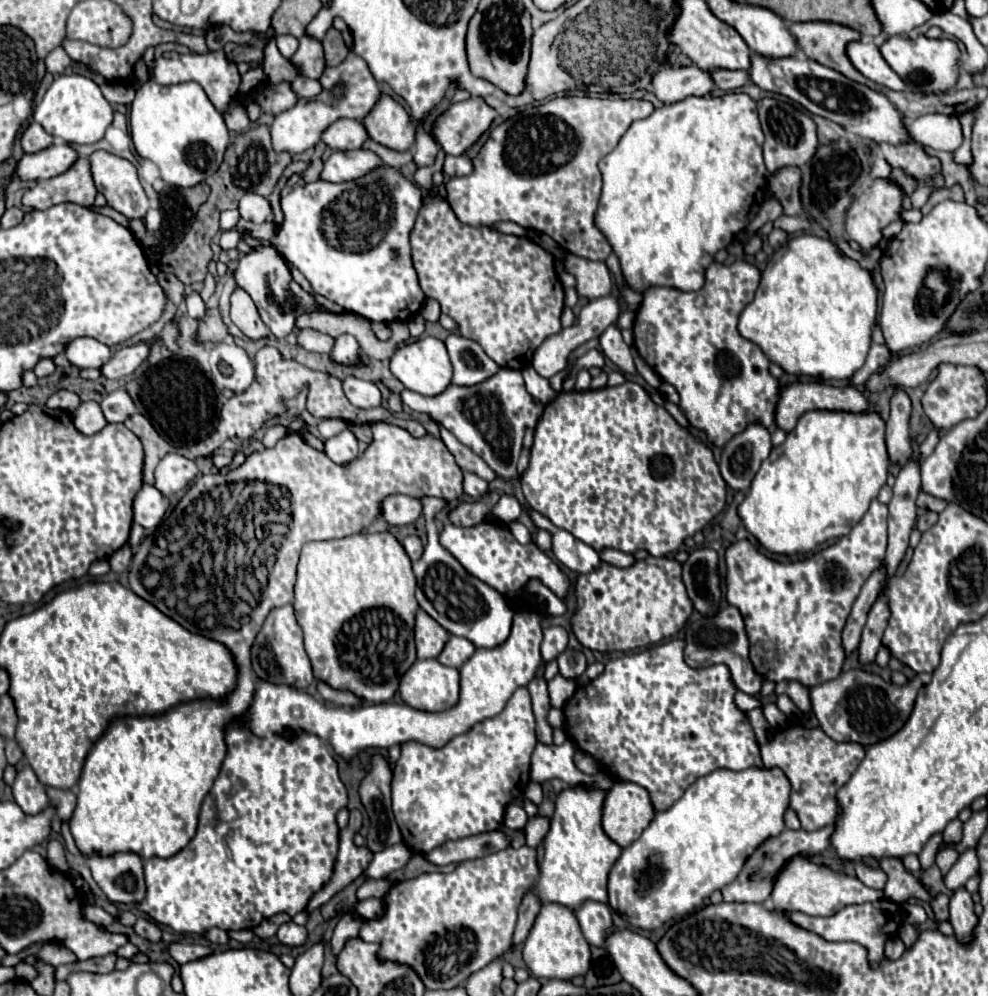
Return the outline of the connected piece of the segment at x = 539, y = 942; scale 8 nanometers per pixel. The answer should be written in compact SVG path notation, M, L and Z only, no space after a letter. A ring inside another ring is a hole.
M542 900L534 926L528 938L524 940L522 956L528 970L536 978L570 980L572 976L584 976L590 968L590 944L584 940L574 912L562 904L548 902L548 900Z

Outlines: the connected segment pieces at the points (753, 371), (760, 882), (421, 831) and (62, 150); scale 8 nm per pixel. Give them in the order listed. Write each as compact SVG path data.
M734 262L730 266L726 264L710 264L706 268L706 274L704 274L704 286L696 292L682 292L678 288L666 288L666 286L654 286L650 288L646 294L644 294L644 300L636 312L636 320L634 320L634 348L638 350L640 358L660 376L660 380L668 382L670 386L676 388L676 392L680 394L680 410L684 412L684 416L688 418L690 426L702 430L708 438L710 444L714 446L724 446L730 438L734 438L738 432L742 432L742 428L746 428L746 424L762 424L764 428L770 428L774 424L774 406L776 406L776 400L778 400L778 390L780 390L780 384L778 380L770 374L768 366L770 366L770 360L768 356L750 340L742 338L740 332L738 332L738 316L740 312L744 310L744 306L754 298L754 292L756 292L756 286L760 282L760 272L756 266L748 264L748 262Z
M826 826L822 830L816 830L816 832L806 832L806 830L786 830L782 832L780 836L776 838L768 838L758 850L756 854L752 854L744 866L744 870L740 872L740 876L728 884L726 888L722 888L722 896L726 902L766 902L770 898L770 892L772 892L772 882L778 874L778 870L796 854L804 854L804 856L810 856L810 854L818 854L822 850L826 850L830 846L830 832L834 832L834 827Z
M524 686L514 692L498 716L474 724L474 728L462 736L454 736L446 748L426 748L426 744L414 744L414 740L410 740L410 744L402 744L402 756L392 770L392 810L402 832L404 846L414 854L426 854L448 840L502 828L506 806L522 796L530 782L530 756L534 748L534 714L530 694Z
M54 142L50 148L44 148L42 152L24 154L16 164L14 178L22 182L52 178L66 172L76 162L76 158L78 154L72 146L68 146L66 142Z

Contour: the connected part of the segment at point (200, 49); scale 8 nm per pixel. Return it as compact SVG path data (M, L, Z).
M180 32L180 44L188 46L188 48L190 48L192 52L196 52L196 54L206 54L206 52L208 52L208 46L206 46L204 36L192 36L192 34Z

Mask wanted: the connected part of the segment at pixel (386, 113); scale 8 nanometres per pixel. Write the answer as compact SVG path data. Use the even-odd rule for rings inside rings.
M388 94L378 98L366 120L360 120L368 136L392 150L408 150L414 144L414 124L408 112Z

